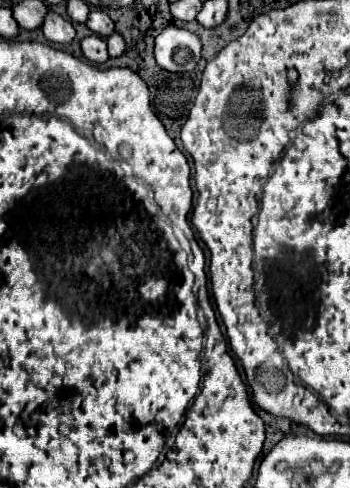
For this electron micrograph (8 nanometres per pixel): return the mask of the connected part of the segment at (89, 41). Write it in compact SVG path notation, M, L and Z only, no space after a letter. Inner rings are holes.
M88 36L80 42L82 46L82 52L84 56L90 60L90 62L96 62L96 64L102 64L106 62L110 56L108 56L108 46L106 42L100 38L100 36Z

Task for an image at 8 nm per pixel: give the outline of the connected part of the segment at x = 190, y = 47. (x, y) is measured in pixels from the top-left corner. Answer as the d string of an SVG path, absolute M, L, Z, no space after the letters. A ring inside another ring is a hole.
M168 26L156 36L156 62L168 72L190 72L200 60L200 38L184 28Z

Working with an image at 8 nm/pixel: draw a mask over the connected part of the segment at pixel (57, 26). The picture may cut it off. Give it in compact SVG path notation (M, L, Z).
M48 12L46 20L42 24L42 32L44 32L46 40L50 40L54 44L70 44L76 36L74 26L54 12Z

